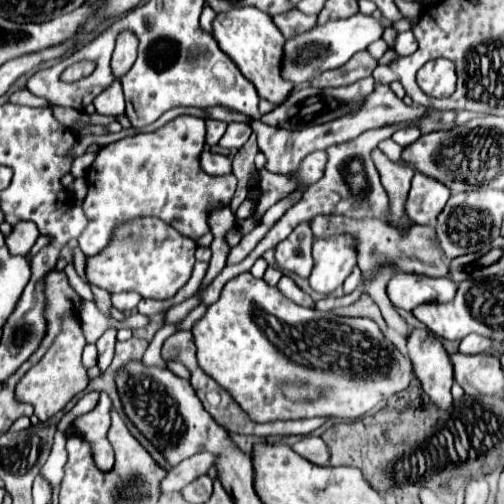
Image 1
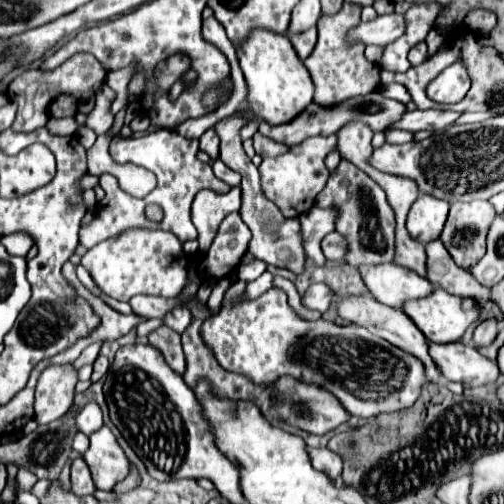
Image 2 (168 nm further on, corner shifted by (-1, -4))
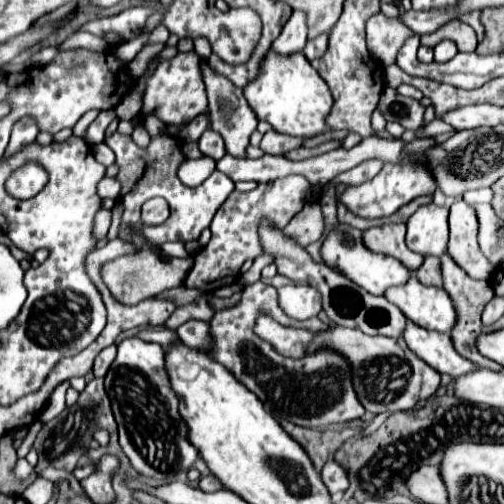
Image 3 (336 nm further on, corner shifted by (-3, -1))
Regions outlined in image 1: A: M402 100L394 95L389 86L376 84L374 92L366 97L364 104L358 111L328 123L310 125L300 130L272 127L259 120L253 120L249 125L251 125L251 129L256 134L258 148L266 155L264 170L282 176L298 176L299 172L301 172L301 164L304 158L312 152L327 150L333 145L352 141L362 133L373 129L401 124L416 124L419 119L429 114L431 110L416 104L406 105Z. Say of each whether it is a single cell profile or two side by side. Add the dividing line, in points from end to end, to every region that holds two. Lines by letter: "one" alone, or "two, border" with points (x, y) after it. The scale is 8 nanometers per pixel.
A: one

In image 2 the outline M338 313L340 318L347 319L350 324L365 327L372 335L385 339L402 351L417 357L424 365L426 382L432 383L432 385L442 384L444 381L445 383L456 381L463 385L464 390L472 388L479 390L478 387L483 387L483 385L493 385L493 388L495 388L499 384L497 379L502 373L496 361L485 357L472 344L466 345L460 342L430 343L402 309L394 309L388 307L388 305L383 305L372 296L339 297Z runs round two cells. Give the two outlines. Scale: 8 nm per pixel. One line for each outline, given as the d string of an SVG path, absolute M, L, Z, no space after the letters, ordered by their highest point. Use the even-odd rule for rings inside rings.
M372 296L339 297L338 313L340 318L347 319L347 322L350 324L365 327L372 335L385 339L388 343L396 345L402 351L413 355L413 357L417 357L424 365L426 382L432 383L432 385L438 385L444 382L442 376L440 376L439 367L436 367L435 361L433 361L431 355L429 355L429 340L427 340L423 332L415 326L415 323L412 323L411 318L408 318L402 309L394 309L388 307L388 305L383 305L383 303L379 303L379 301L372 298Z
M430 343L428 350L445 383L456 381L464 390L479 390L483 385L495 388L499 384L497 379L502 373L496 361L485 357L472 344Z

